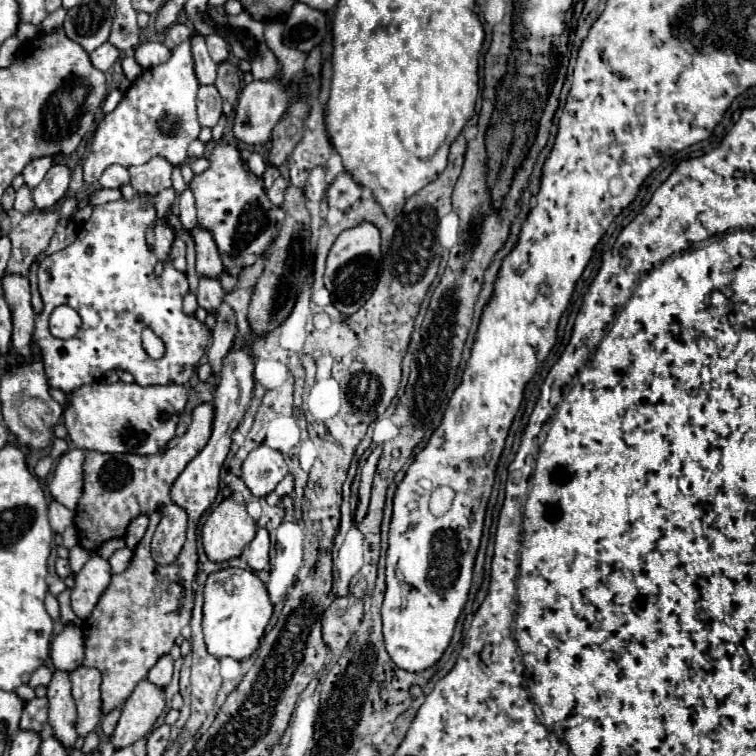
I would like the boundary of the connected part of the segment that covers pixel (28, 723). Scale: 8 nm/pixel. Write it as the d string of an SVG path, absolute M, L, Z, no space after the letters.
M34 697L24 705L20 729L28 731L42 731L48 721L48 699L46 697Z

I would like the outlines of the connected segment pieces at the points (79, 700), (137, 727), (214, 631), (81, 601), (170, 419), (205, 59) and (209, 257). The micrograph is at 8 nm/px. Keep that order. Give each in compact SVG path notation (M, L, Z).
M80 665L70 673L72 681L72 697L78 707L76 731L80 737L86 737L96 729L102 719L102 699L100 699L100 683L102 673L94 667Z
M148 679L140 681L122 707L122 717L112 735L114 747L128 747L150 733L156 719L164 713L164 707L164 691Z
M228 567L208 575L204 585L204 641L208 653L214 657L232 657L236 661L248 659L260 645L260 637L272 617L272 603L266 585L250 569Z
M92 555L75 577L75 585L71 590L72 611L78 619L88 619L100 595L110 585L110 563L100 555Z
M94 383L84 385L68 395L72 413L66 411L66 429L70 439L80 449L94 449L100 453L140 453L154 455L166 447L176 435L176 423L186 407L186 387L180 385L152 385L140 387L136 383Z
M194 33L190 39L194 39L194 67L196 67L196 77L200 85L212 85L216 79L216 63L210 59L204 37L200 33Z
M194 225L190 229L190 233L192 233L194 245L196 245L196 271L198 271L198 275L220 277L224 267L222 267L218 247L216 247L210 231L206 231L202 225Z

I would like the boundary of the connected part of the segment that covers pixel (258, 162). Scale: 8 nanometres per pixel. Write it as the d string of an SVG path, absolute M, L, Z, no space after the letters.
M252 153L250 159L248 159L248 167L250 167L250 171L252 171L254 175L262 177L262 173L264 173L264 169L266 169L266 161L264 161L264 157L262 157L260 153Z

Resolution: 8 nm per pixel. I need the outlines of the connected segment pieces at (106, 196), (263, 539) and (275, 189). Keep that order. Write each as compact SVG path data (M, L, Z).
M96 189L96 191L90 195L88 203L90 203L92 207L96 207L96 205L102 205L102 203L108 203L108 201L116 201L116 199L120 199L120 197L122 197L122 195L120 195L118 189Z
M258 529L256 537L252 539L252 543L246 545L246 549L242 551L240 557L250 565L250 569L264 571L264 569L268 569L268 551L270 551L268 531L266 529Z
M278 177L276 181L274 181L274 185L266 191L268 193L268 199L274 203L274 205L282 205L284 203L284 193L286 193L286 189L288 189L288 181L284 179L284 177Z

